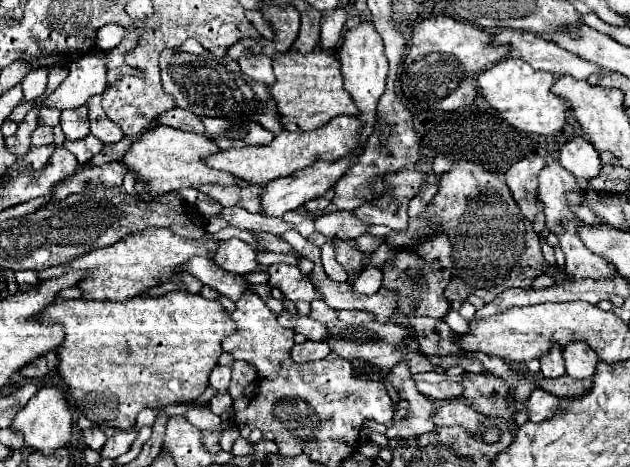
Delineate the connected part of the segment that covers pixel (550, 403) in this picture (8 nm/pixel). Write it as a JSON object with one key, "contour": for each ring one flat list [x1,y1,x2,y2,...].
{"contour":[[534,390,530,394,526,406,528,406,532,422,544,422,544,420,552,418,558,412,558,408,562,408,560,398,546,390]]}

